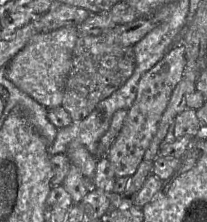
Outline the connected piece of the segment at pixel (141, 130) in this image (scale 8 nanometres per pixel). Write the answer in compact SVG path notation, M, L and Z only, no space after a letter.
M176 44L140 79L133 105L128 110L121 131L106 154L113 167L115 178L124 176L131 178L137 171L152 138L157 132L159 121L175 87L184 78L185 66L185 45Z

